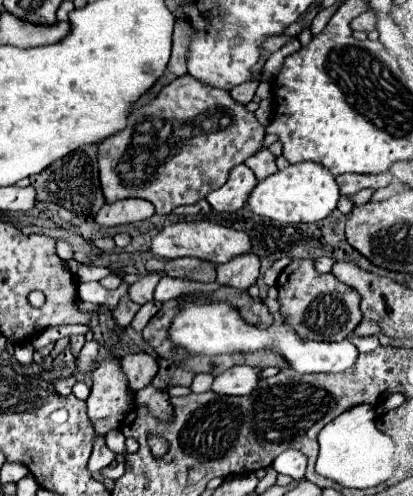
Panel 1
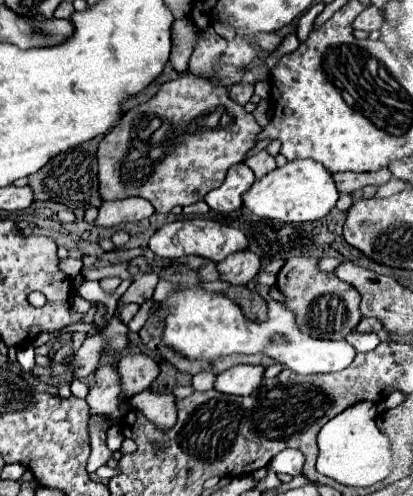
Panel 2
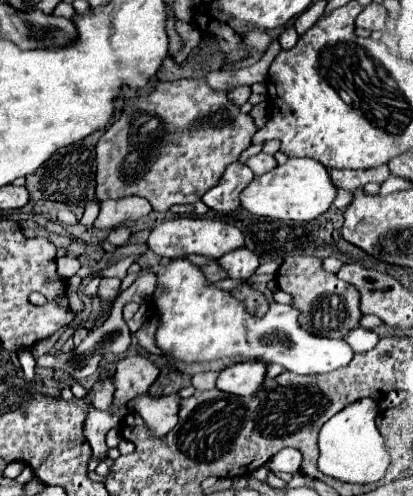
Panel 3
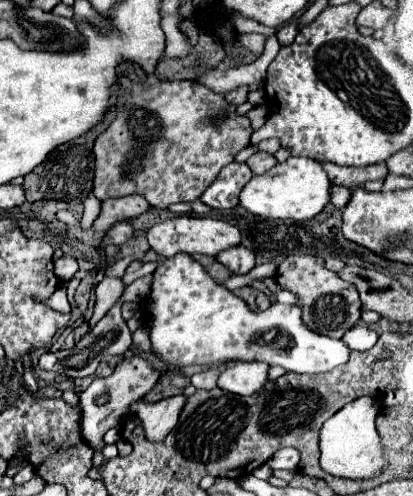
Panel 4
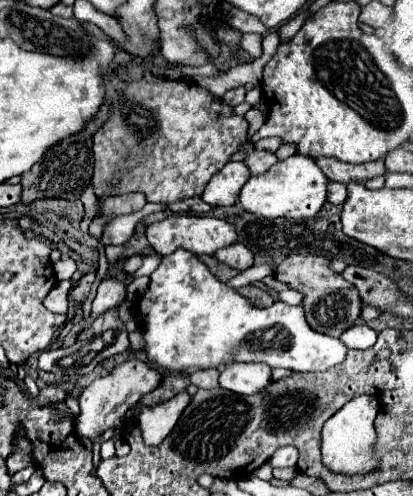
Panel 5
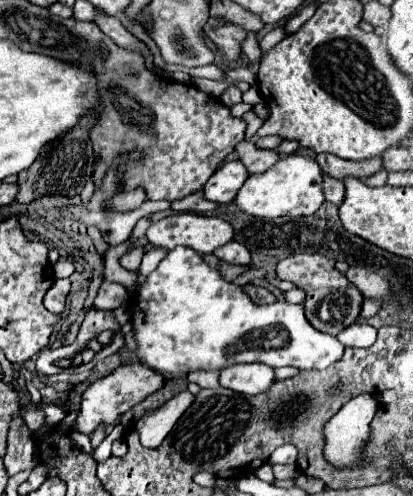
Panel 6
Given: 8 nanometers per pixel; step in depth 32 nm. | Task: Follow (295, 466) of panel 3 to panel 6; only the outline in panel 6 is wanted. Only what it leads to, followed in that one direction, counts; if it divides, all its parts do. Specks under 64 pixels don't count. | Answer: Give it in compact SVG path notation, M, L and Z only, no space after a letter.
M284 444L280 448L276 448L276 452L272 452L270 456L270 464L294 464L298 458L296 448L292 448L292 444Z

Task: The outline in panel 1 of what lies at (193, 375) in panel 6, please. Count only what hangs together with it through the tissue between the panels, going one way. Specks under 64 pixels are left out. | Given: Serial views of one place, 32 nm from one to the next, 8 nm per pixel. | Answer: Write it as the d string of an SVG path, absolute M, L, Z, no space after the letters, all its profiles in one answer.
M198 374L194 380L192 380L192 384L190 384L190 390L192 392L208 392L210 390L210 386L212 386L212 376L210 374Z

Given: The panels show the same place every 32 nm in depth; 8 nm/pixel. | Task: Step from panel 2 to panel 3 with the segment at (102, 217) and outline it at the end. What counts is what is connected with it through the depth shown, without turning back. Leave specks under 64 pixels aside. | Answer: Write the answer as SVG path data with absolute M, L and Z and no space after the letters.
M138 196L122 198L122 200L108 200L100 204L100 214L94 222L96 228L114 228L124 224L124 220L138 220L142 216L148 216L152 212L152 206Z

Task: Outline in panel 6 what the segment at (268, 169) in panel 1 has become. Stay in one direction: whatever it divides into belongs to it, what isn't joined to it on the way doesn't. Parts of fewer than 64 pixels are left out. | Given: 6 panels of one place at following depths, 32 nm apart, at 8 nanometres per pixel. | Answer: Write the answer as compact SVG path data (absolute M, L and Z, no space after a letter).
M242 140L236 146L236 152L240 154L240 160L250 174L262 174L264 170L278 162L278 154L274 150L260 150L254 146L254 142L248 140Z

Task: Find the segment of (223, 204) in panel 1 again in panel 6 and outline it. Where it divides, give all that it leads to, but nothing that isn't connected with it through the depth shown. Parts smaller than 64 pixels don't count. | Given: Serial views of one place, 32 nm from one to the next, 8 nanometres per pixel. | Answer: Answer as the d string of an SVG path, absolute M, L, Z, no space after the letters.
M240 160L226 162L220 170L214 172L214 176L204 186L204 198L218 204L234 202L246 178L248 178L248 170Z

